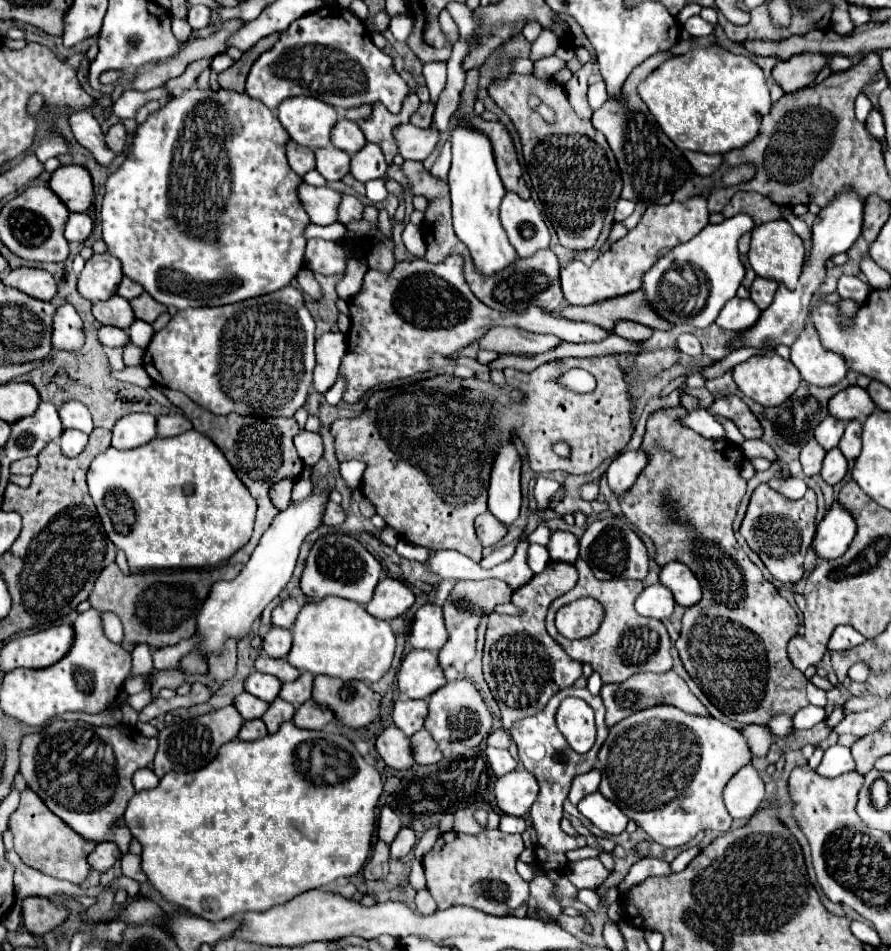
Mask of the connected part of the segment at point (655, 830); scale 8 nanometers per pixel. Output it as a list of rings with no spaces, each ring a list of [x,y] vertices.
[[[663,704],[635,712],[609,730],[609,736],[597,756],[597,766],[603,776],[599,792],[619,804],[619,808],[631,820],[635,820],[651,836],[651,840],[659,842],[665,848],[675,848],[695,838],[699,830],[729,830],[731,816],[723,804],[723,788],[749,758],[749,746],[737,728],[715,718],[691,716],[675,706]]]

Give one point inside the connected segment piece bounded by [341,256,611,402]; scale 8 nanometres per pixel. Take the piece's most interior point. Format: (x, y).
(397, 320)

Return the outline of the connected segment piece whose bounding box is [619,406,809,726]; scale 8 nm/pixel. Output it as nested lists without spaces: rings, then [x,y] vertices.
[[[683,406],[663,408],[649,416],[641,444],[641,450],[647,454],[647,466],[639,472],[635,484],[623,494],[619,506],[625,518],[655,542],[655,562],[659,566],[665,566],[671,560],[681,562],[703,582],[703,598],[685,610],[681,636],[675,642],[689,676],[731,720],[767,726],[773,716],[795,716],[797,710],[809,704],[805,694],[807,678],[791,664],[787,656],[787,642],[797,634],[799,620],[791,604],[779,596],[771,582],[763,578],[761,570],[747,558],[733,536],[731,524],[737,504],[747,488],[747,480],[741,478],[741,462],[745,460],[741,446],[727,438],[707,440],[699,436],[681,422],[683,416],[687,416]]]

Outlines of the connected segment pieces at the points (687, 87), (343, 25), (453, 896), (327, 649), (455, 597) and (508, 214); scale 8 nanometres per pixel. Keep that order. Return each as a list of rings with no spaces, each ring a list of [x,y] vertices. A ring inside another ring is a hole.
[[[721,46],[693,48],[683,56],[675,56],[663,62],[655,72],[651,72],[639,84],[639,96],[655,116],[661,130],[681,148],[705,154],[725,154],[735,148],[743,148],[749,140],[759,134],[761,120],[771,108],[769,88],[763,70],[751,62],[747,56],[731,54]]]
[[[325,4],[323,8],[297,18],[281,34],[277,44],[257,58],[247,76],[245,92],[253,100],[263,102],[269,110],[275,110],[291,96],[313,96],[337,110],[381,102],[389,112],[397,114],[407,96],[407,84],[393,70],[391,58],[373,44],[365,24],[351,10],[339,8],[339,4]],[[307,60],[313,64],[311,80],[307,80],[301,70]]]
[[[483,830],[475,836],[445,832],[423,856],[427,890],[435,898],[437,910],[465,904],[491,910],[491,914],[495,914],[495,908],[501,908],[501,916],[521,916],[521,900],[529,900],[529,884],[517,874],[515,860],[523,848],[521,834],[505,834],[501,830]]]
[[[323,598],[307,602],[293,628],[293,648],[287,662],[311,674],[327,674],[341,680],[377,682],[391,666],[395,654],[395,634],[389,622],[371,616],[361,604],[345,598]]]
[[[487,578],[487,580],[463,580],[457,582],[455,588],[451,590],[447,602],[443,604],[443,618],[445,618],[445,628],[449,634],[449,640],[445,646],[439,650],[439,666],[445,670],[455,664],[467,664],[475,656],[475,642],[477,642],[477,624],[481,620],[483,612],[493,612],[497,604],[505,604],[511,600],[511,588],[497,578]]]
[[[507,192],[503,202],[501,202],[501,224],[507,230],[509,242],[517,250],[519,258],[531,258],[535,252],[549,248],[551,234],[549,234],[547,224],[545,224],[543,216],[541,216],[541,212],[533,200],[523,200],[515,192]]]

